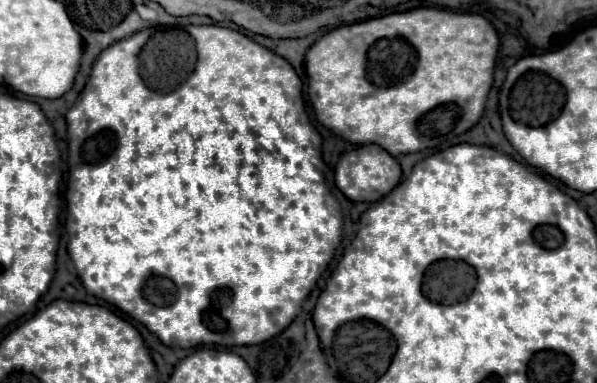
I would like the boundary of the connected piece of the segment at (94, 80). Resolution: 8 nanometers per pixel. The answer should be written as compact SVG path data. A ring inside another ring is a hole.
M186 25L170 29L148 27L120 39L98 55L88 83L76 105L68 111L66 121L70 149L70 179L66 193L68 255L90 295L116 305L132 319L144 323L164 345L190 349L196 345L234 347L264 343L280 335L298 317L308 293L319 288L318 280L328 278L333 272L330 263L334 249L340 243L342 213L334 194L334 172L321 156L321 137L310 125L304 111L300 77L286 59L274 55L244 33L218 25ZM126 183L138 183L138 187L130 187L130 191L114 191L114 187L126 187Z

